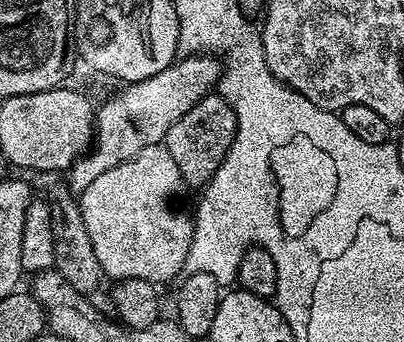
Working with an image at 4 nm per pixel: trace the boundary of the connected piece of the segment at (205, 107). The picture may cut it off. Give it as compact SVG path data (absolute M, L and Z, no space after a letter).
M211 94L196 102L176 126L168 130L164 147L172 154L176 166L180 166L182 183L187 189L201 190L209 184L216 170L224 162L228 150L234 144L238 133L238 119L232 106L217 94Z

